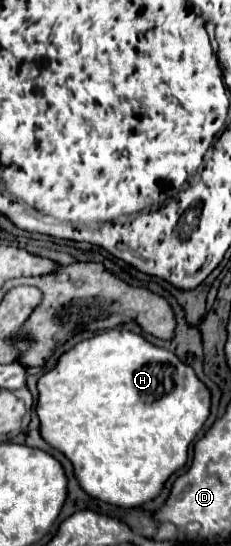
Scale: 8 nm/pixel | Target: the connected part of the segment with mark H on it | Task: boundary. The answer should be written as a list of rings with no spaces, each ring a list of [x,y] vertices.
[[[108,329],[104,333],[98,333],[98,335],[90,337],[90,339],[84,339],[80,343],[76,343],[70,351],[62,353],[58,357],[56,365],[38,379],[36,413],[38,413],[38,419],[40,419],[40,435],[42,435],[42,439],[50,447],[58,449],[60,453],[64,453],[70,459],[70,463],[74,467],[74,475],[76,475],[80,487],[92,499],[98,499],[98,501],[104,501],[104,503],[110,503],[110,505],[116,505],[116,507],[138,507],[138,505],[154,499],[162,491],[164,481],[176,469],[180,469],[186,463],[186,459],[188,459],[186,447],[194,441],[196,433],[202,429],[204,421],[210,415],[210,391],[200,383],[200,379],[196,377],[196,373],[188,365],[184,365],[172,351],[160,349],[160,347],[152,345],[142,335],[136,335],[132,331],[126,331],[126,329]]]

